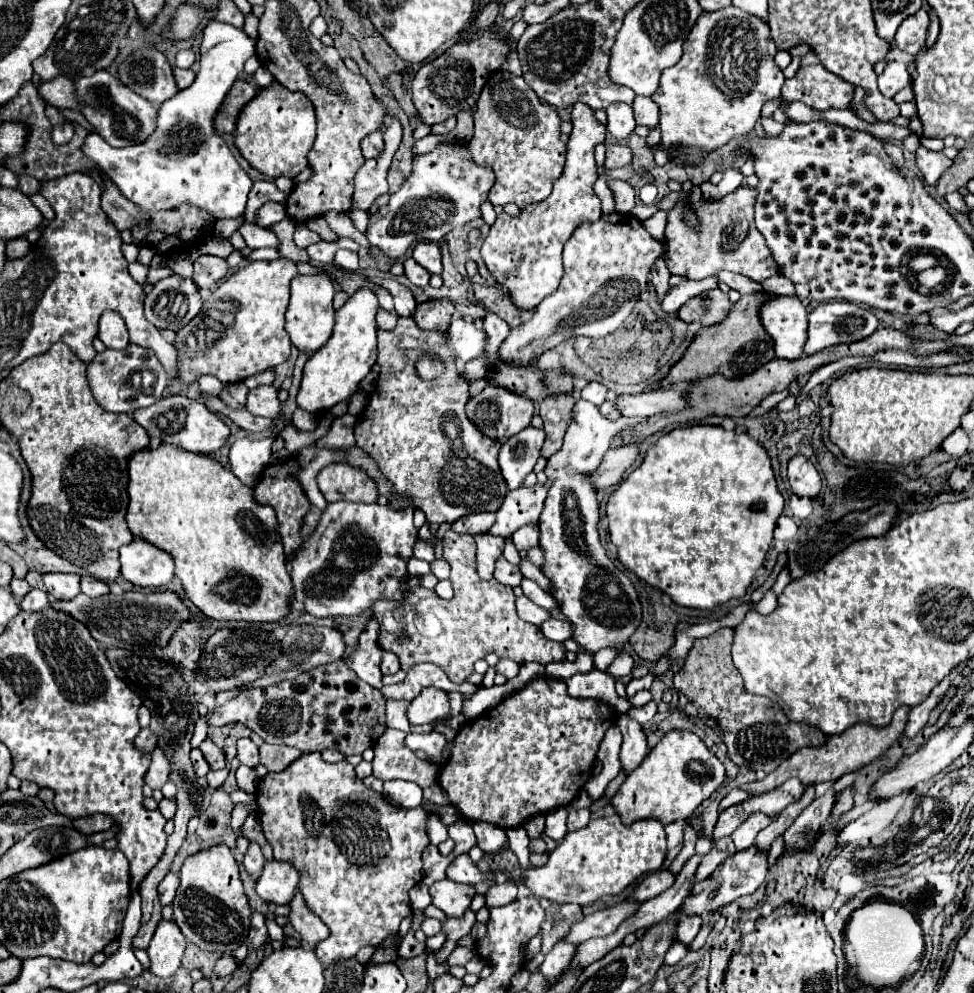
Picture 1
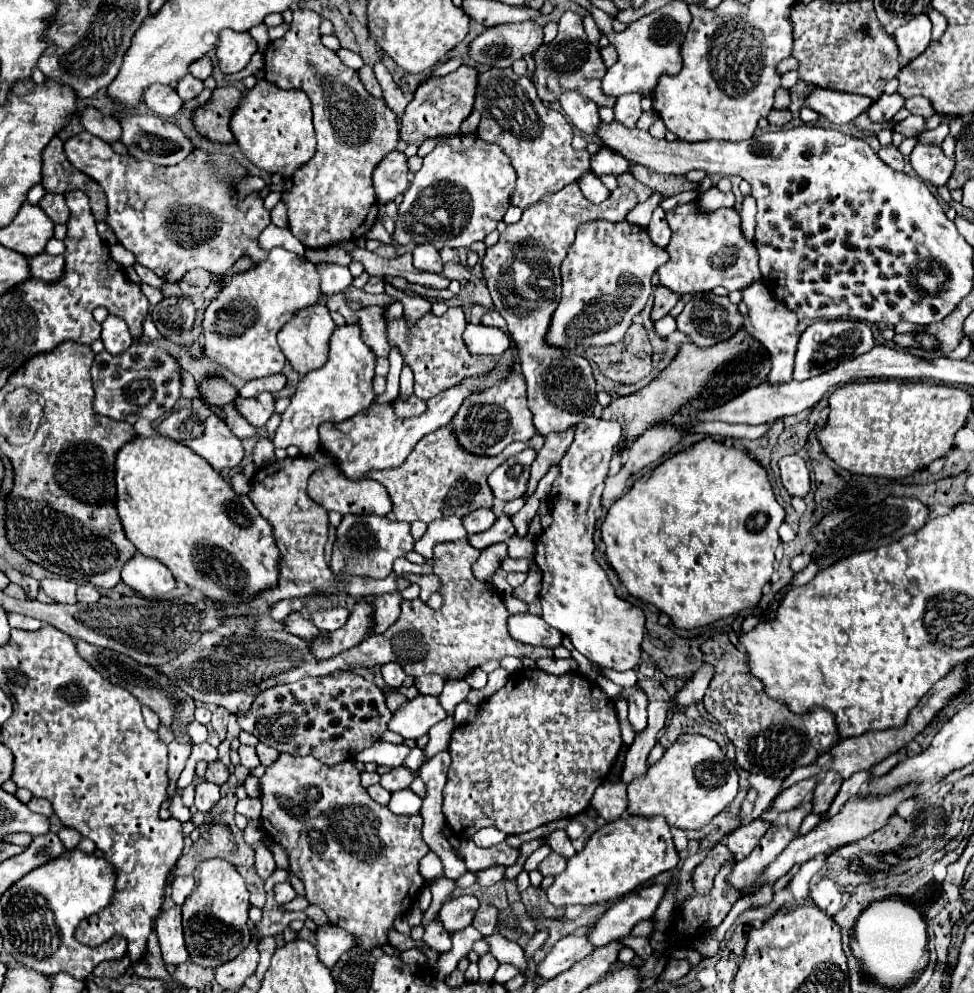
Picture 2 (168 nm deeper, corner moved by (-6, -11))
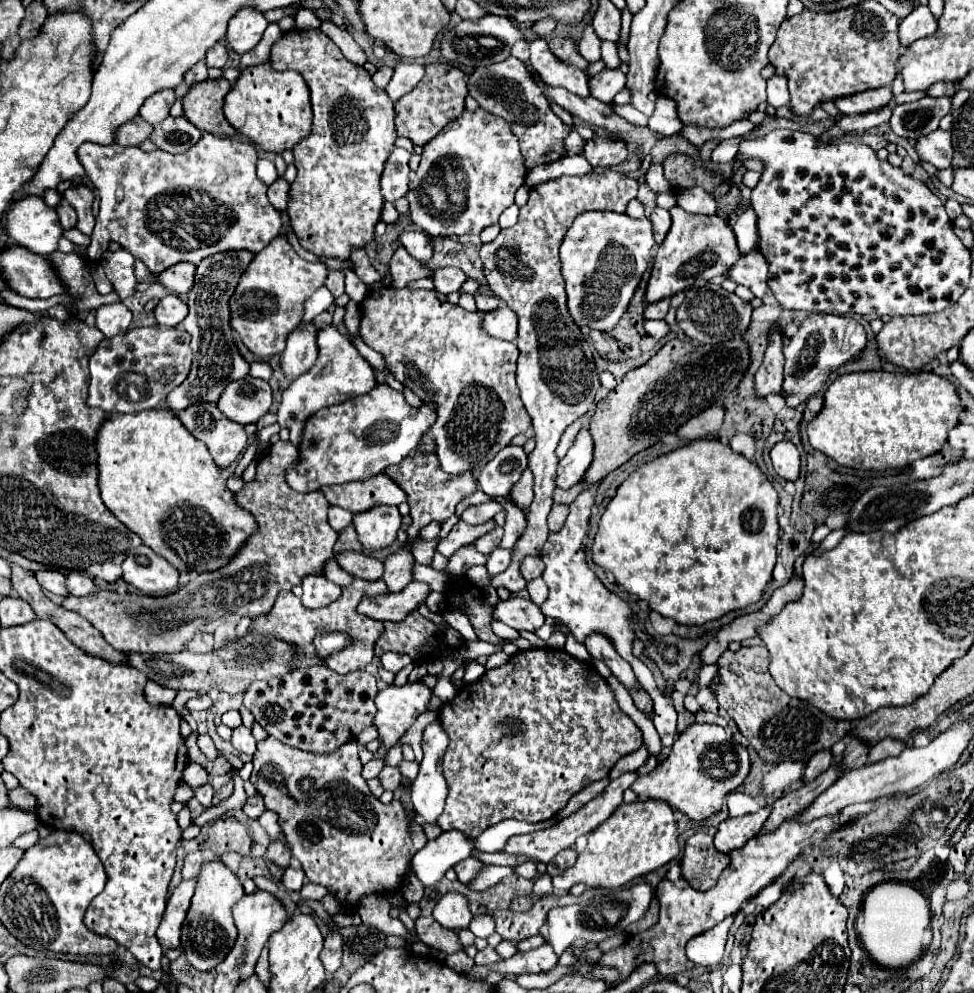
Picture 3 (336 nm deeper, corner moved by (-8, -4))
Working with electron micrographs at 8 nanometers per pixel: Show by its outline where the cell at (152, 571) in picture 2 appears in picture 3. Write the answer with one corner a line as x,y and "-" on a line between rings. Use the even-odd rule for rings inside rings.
136,547
122,563
124,581
136,587
142,595
162,597
178,589
178,569
150,547

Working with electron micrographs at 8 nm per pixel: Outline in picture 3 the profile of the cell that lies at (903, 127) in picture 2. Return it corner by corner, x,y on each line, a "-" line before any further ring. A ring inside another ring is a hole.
922,97
914,103
896,105
892,109
890,127
898,137
920,139
938,129
944,115
952,111
952,97

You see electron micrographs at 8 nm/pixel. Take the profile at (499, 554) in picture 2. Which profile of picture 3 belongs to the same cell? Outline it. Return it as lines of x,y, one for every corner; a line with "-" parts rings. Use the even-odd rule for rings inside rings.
496,525
492,531
488,531
488,533
486,533
486,535
482,535
478,541
474,541
474,547
476,547
480,553
490,555
490,553
498,547
500,539
502,539
502,527
498,527
498,525

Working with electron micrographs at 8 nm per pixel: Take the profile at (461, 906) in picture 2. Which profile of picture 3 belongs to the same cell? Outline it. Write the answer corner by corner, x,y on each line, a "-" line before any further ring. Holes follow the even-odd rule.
446,893
438,899
434,907
434,919
452,931
466,929
472,921
472,913
468,911
468,899
460,893

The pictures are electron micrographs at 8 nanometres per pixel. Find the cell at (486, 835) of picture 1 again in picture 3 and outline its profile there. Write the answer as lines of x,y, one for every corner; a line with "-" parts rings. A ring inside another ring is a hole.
506,819
500,821
498,825
492,825
490,829
486,829
486,833
482,833
478,839
474,839
474,845
478,851
500,851
506,847
506,841
514,835
522,835
522,833
534,833
540,829
548,829
556,825
556,819
548,819
548,821
540,821
540,823
526,823
526,821
514,821
514,819

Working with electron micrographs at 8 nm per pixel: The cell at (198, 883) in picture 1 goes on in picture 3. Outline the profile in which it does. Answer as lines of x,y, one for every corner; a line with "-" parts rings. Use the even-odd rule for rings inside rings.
210,861
202,865
196,893
192,897
192,905
184,919
182,935
180,935
180,943
186,953
186,959
194,969
212,971
232,949
238,935
238,929
234,929
232,907
238,903
238,897
242,897
242,893
244,893
244,887
240,879
224,863

